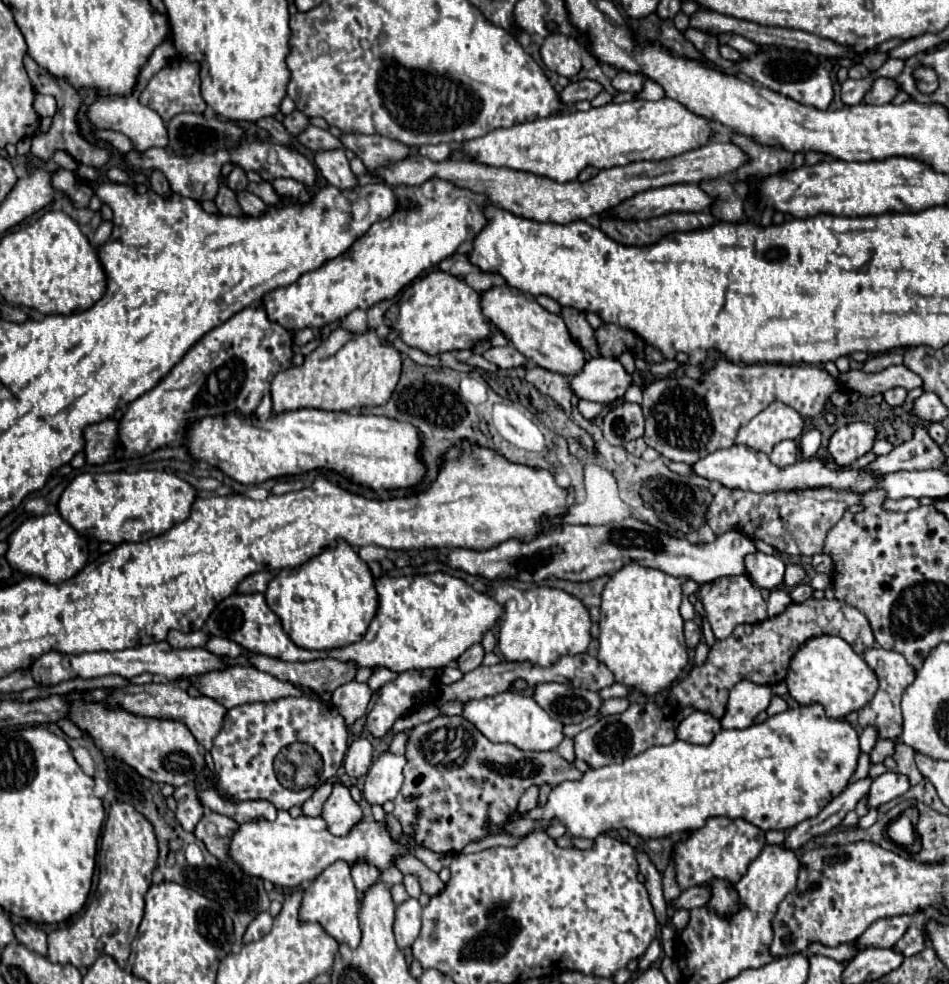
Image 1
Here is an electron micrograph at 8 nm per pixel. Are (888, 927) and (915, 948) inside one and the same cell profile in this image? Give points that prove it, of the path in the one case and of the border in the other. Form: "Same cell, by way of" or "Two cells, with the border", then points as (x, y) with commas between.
Two cells, with the border (893, 947), (905, 935), (913, 918), (918, 916), (918, 913)

